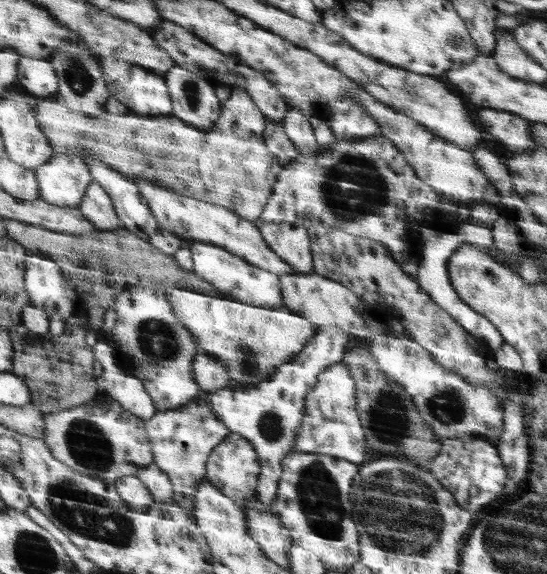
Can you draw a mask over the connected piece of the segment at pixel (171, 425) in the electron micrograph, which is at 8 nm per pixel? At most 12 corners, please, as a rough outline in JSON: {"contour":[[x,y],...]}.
{"contour":[[204,399],[145,421],[172,501],[193,512],[212,450],[230,434]]}

